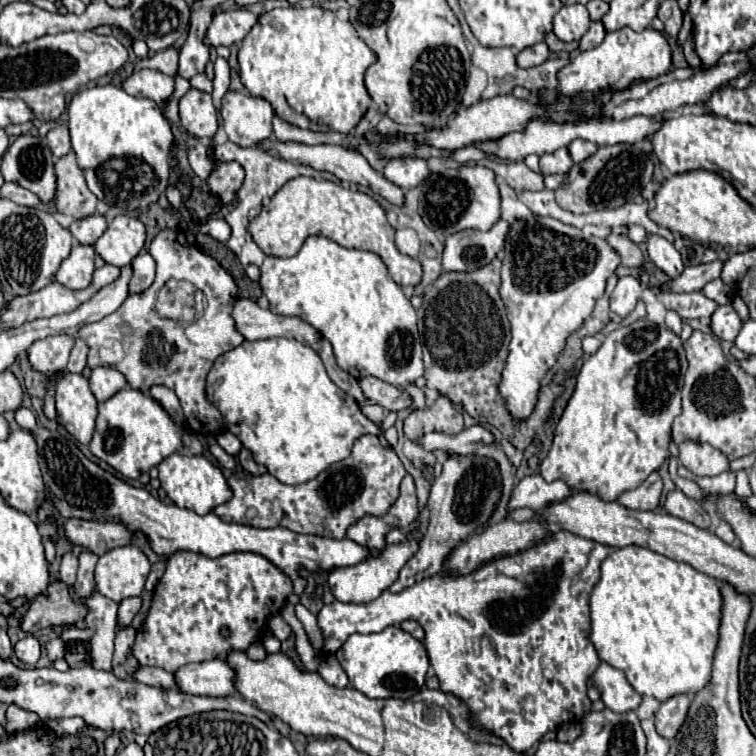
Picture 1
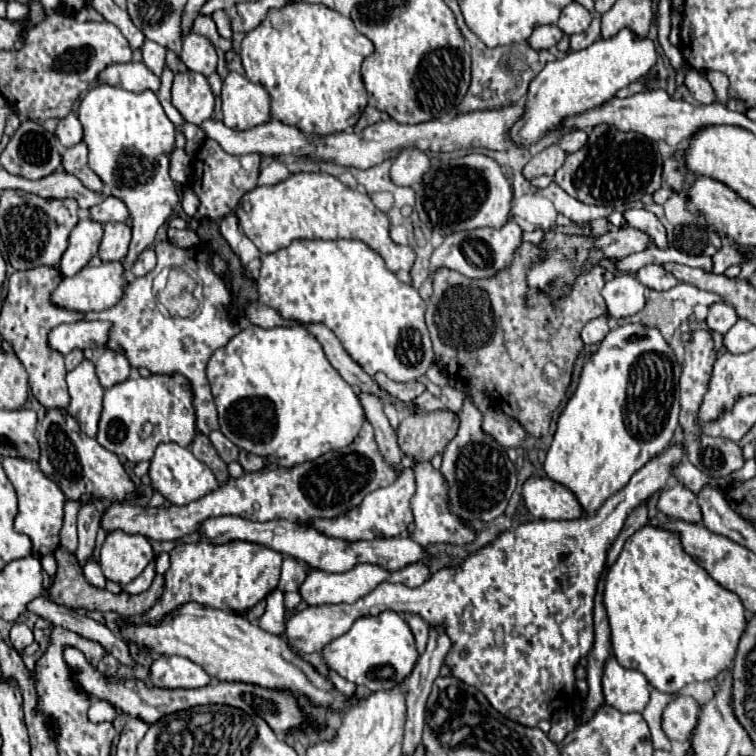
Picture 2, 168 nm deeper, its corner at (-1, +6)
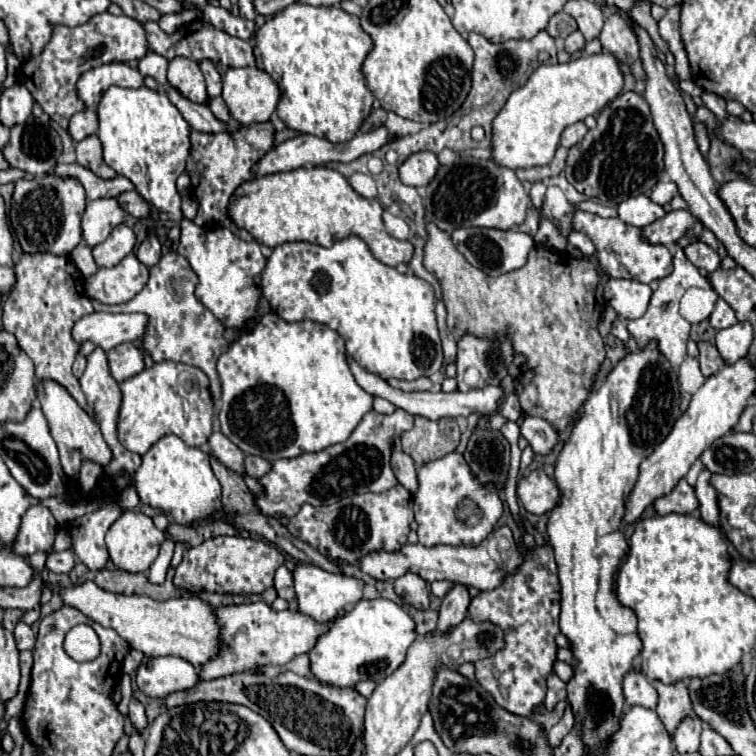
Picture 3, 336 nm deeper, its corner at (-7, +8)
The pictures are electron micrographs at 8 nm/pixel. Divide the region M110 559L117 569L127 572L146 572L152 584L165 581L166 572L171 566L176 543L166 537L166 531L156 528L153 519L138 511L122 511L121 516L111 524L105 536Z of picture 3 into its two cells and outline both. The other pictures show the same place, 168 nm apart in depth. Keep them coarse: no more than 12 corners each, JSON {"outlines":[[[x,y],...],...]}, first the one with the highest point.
{"outlines":[[[122,511],[105,543],[117,569],[146,572],[166,531]],[[166,537],[146,571],[152,584],[165,581],[176,543]]]}

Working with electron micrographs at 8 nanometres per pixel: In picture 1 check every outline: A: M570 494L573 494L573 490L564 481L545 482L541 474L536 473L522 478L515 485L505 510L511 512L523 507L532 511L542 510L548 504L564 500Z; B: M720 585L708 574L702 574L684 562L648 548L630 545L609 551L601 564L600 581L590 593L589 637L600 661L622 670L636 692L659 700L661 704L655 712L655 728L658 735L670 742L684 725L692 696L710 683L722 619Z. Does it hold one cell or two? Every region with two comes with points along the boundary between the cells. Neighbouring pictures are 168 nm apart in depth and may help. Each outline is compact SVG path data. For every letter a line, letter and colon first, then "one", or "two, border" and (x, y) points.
A: one
B: two, border (691, 696), (679, 693), (660, 702)

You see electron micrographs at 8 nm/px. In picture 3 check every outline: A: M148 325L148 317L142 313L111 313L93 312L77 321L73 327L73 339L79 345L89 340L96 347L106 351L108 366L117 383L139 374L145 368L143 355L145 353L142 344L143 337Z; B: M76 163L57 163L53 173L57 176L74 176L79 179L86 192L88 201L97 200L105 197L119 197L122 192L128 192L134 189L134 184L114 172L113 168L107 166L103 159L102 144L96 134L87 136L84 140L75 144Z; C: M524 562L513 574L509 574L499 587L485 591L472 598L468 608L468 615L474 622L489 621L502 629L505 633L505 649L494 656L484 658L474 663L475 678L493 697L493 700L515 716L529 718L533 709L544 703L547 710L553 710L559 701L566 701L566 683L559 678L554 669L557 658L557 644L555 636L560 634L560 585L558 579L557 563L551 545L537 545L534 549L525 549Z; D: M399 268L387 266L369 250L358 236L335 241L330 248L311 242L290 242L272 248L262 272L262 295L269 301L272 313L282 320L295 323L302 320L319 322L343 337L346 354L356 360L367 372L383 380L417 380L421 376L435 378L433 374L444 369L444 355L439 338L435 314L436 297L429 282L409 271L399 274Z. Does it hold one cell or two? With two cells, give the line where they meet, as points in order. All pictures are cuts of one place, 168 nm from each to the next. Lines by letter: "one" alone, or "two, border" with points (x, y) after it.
A: two, border (140, 344), (133, 341), (125, 341), (106, 351)
B: two, border (76, 163), (78, 162), (88, 167), (102, 178), (115, 177), (117, 174)
C: two, border (552, 671), (546, 680), (544, 702)
D: one

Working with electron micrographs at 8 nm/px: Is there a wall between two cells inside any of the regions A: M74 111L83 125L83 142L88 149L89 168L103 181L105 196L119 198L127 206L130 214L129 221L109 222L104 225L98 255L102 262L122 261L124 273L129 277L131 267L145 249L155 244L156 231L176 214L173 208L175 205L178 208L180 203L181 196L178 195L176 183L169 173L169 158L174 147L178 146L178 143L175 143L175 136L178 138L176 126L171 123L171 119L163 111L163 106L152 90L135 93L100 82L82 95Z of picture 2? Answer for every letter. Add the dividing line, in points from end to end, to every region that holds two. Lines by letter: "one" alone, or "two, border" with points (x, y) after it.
A: two, border (129, 221), (131, 236), (122, 261)

